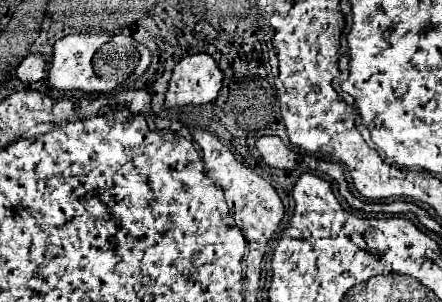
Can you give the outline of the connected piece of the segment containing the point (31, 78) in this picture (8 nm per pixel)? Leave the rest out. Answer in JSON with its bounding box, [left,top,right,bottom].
[16,56,46,82]

